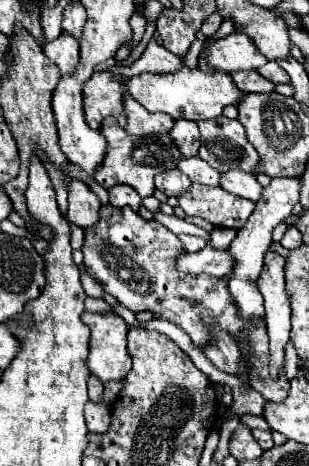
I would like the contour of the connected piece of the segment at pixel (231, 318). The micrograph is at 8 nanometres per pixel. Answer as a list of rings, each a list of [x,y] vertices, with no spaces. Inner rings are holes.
[[[111,205],[102,206],[100,219],[96,225],[84,229],[86,241],[82,247],[84,265],[88,273],[102,285],[102,289],[114,295],[124,307],[130,311],[152,311],[158,319],[174,321],[182,327],[194,341],[196,347],[204,347],[210,341],[214,329],[224,329],[230,335],[246,331],[252,337],[254,345],[254,359],[252,359],[252,387],[266,399],[266,401],[284,401],[290,389],[290,381],[280,369],[278,381],[270,379],[268,373],[268,335],[262,323],[242,323],[238,319],[234,301],[226,287],[226,279],[214,279],[208,275],[192,277],[180,275],[174,267],[174,261],[182,251],[180,239],[168,231],[158,221],[144,221],[136,211],[128,206],[121,209]],[[150,283],[148,291],[142,291],[142,285]]]

